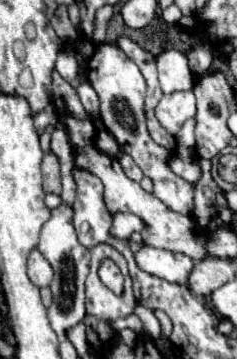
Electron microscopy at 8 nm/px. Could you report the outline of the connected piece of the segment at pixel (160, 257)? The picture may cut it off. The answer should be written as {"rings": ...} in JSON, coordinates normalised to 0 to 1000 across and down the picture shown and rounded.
{"rings":[[[603,682],[570,705],[570,721],[603,755],[662,766],[662,772],[722,783],[722,788],[789,788],[797,755],[814,749],[806,716],[789,716],[772,705],[722,705],[696,694],[620,688],[620,682]]]}

